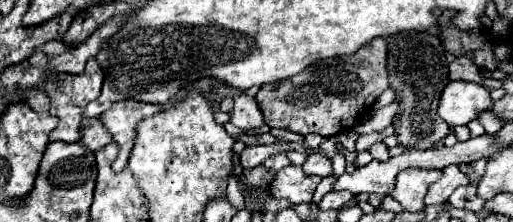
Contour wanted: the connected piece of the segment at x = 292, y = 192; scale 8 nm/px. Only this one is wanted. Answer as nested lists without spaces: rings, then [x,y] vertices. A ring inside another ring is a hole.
[[[287,166],[277,172],[273,196],[287,198],[291,204],[305,204],[305,202],[311,202],[319,182],[321,178],[303,174],[301,166]]]

